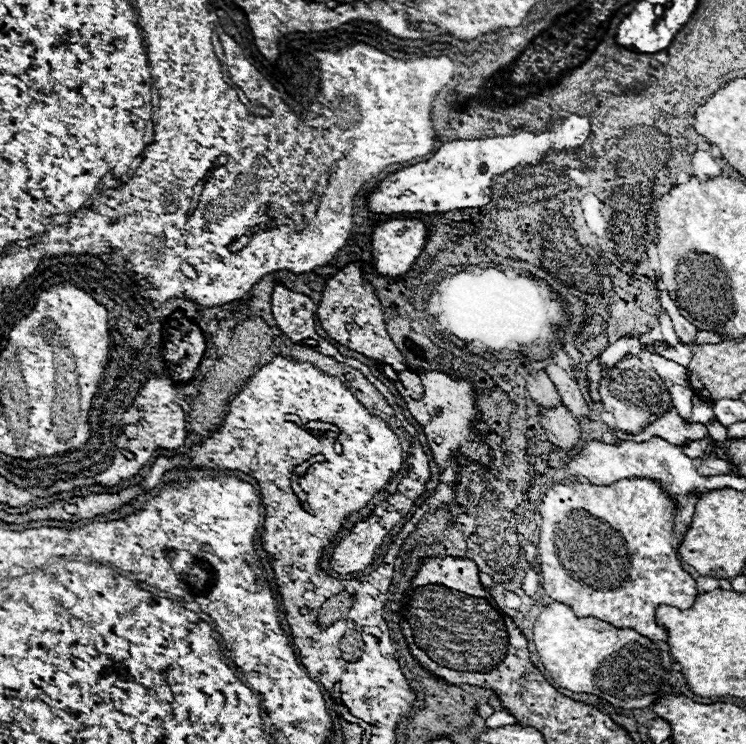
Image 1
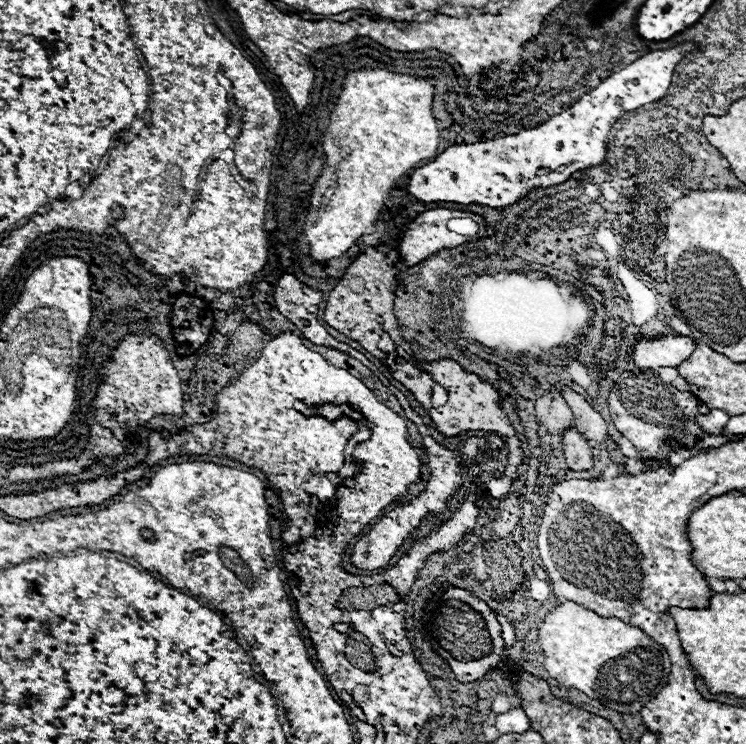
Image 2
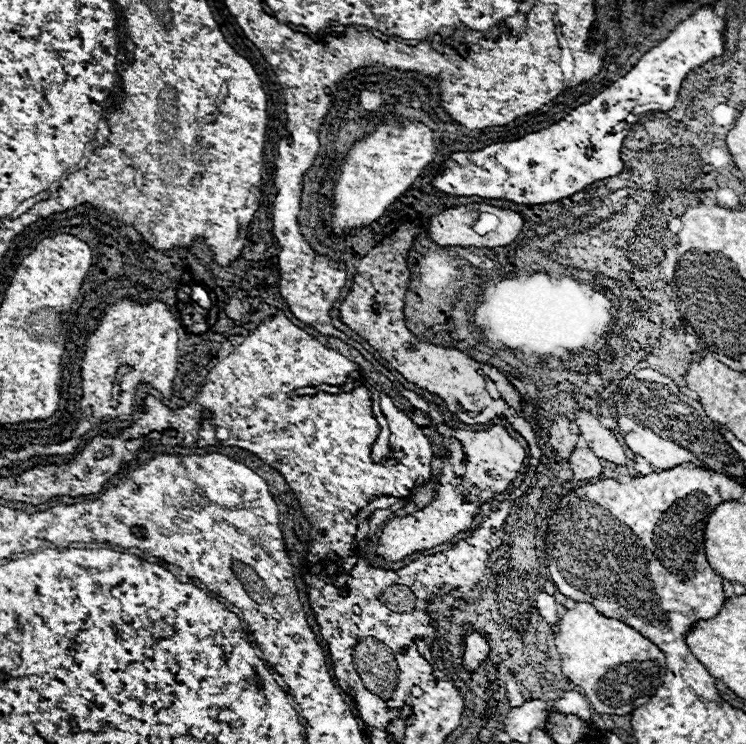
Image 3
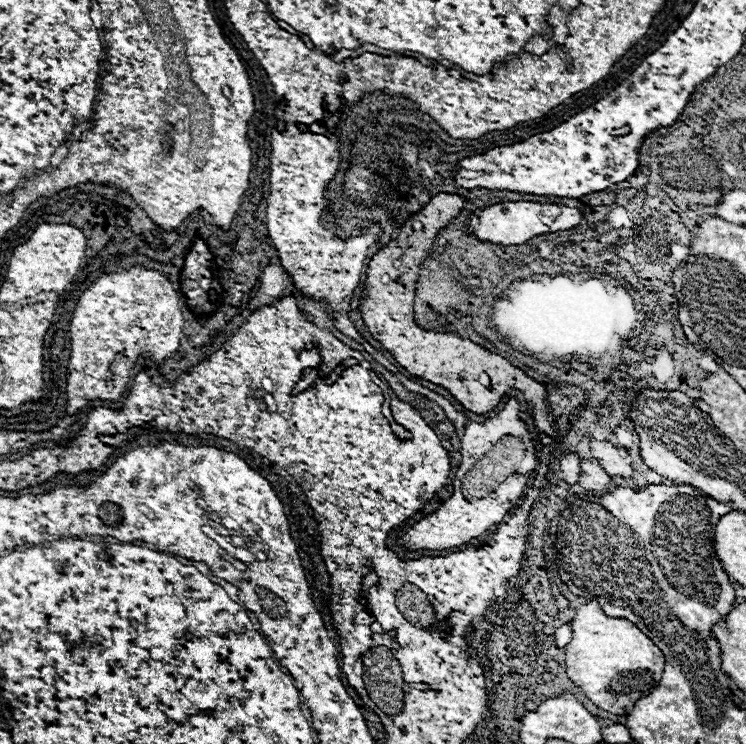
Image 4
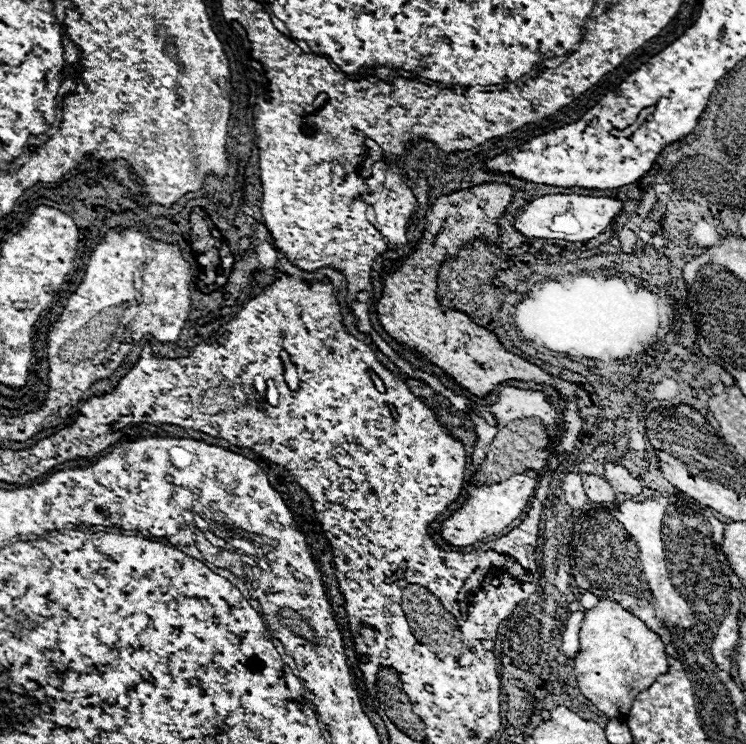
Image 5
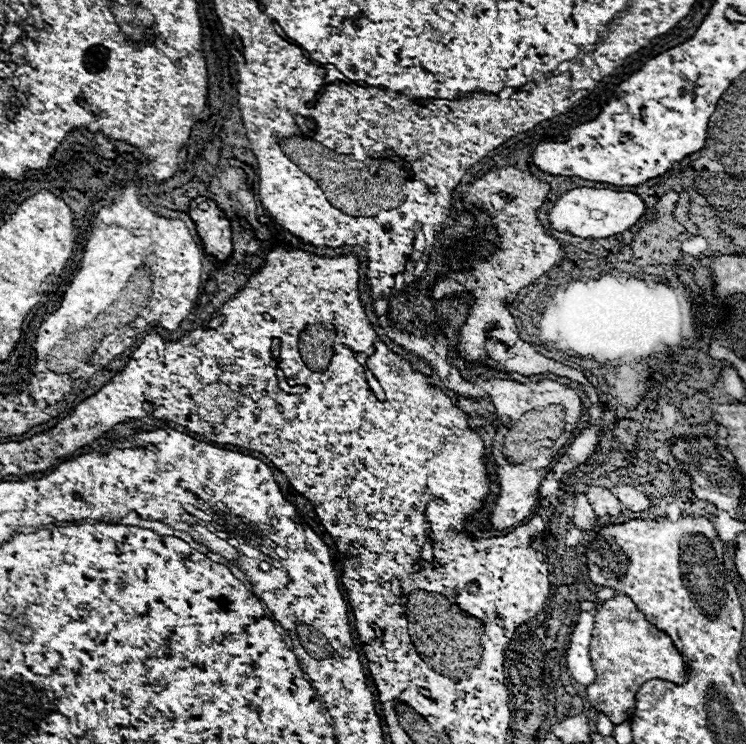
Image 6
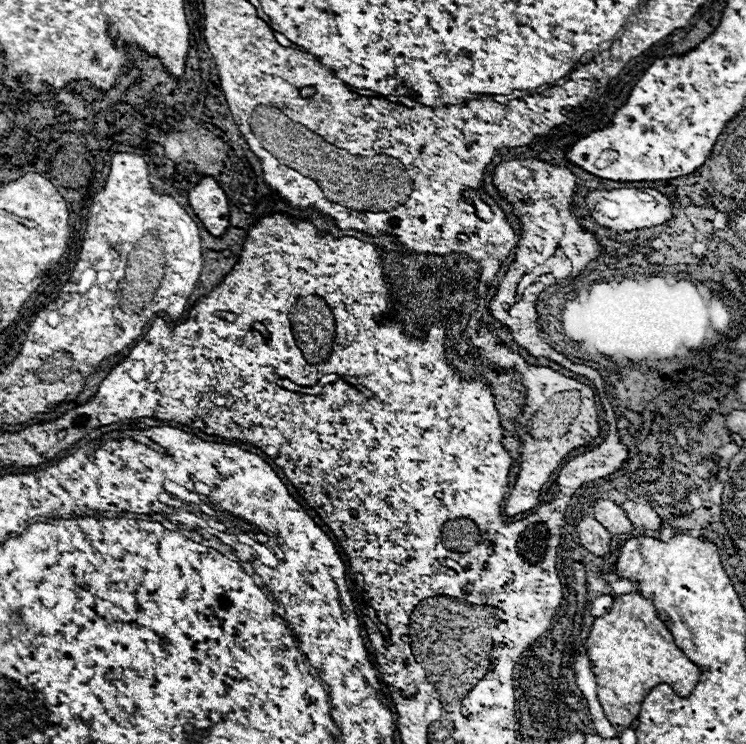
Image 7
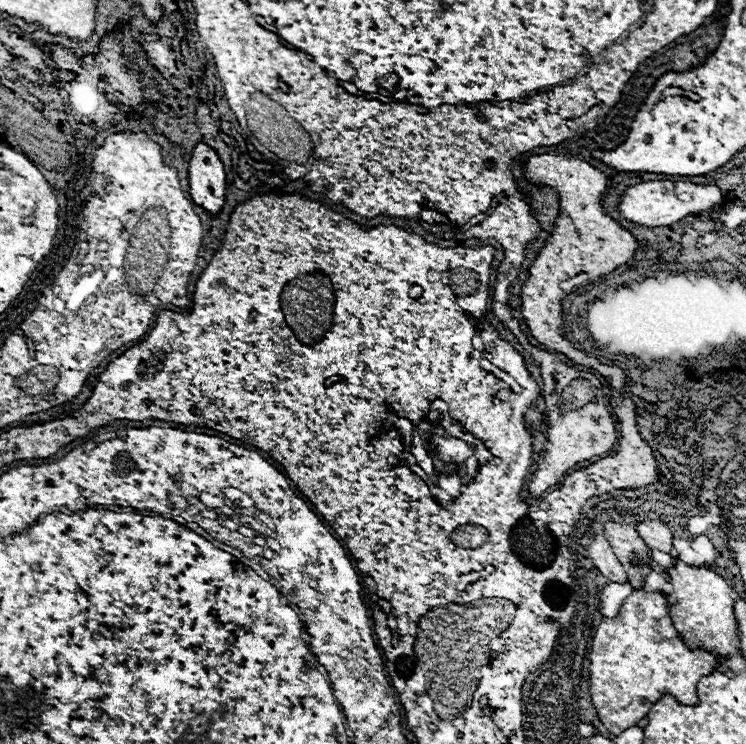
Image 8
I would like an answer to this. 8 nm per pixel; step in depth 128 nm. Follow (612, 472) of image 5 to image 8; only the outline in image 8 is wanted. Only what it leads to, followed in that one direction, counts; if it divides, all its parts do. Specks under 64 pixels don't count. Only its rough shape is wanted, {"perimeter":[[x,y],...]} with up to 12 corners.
{"perimeter":[[658,520],[636,524],[648,548],[672,554],[674,534]]}

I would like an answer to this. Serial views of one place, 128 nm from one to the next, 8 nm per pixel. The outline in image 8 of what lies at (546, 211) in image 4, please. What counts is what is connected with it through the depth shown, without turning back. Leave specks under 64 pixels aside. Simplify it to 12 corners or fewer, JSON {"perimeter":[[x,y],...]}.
{"perimeter":[[642,182],[618,212],[642,226],[670,226],[722,204],[714,184]]}

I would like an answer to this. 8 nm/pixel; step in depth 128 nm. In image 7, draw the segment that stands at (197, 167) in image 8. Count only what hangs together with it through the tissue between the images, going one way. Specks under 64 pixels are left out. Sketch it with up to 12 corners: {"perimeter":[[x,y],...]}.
{"perimeter":[[202,176],[188,204],[214,236],[228,228],[228,196],[214,176]]}

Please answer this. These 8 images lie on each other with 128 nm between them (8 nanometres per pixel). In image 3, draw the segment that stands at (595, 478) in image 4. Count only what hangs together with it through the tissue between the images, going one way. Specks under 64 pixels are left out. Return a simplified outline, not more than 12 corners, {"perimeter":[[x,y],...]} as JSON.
{"perimeter":[[576,448],[570,468],[576,480],[602,474],[602,462],[590,448]]}

